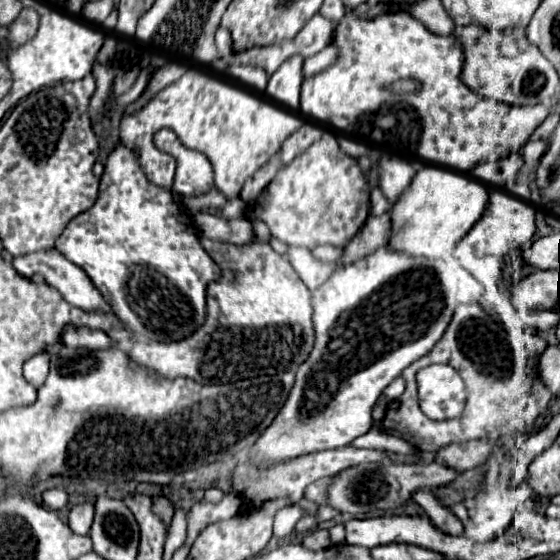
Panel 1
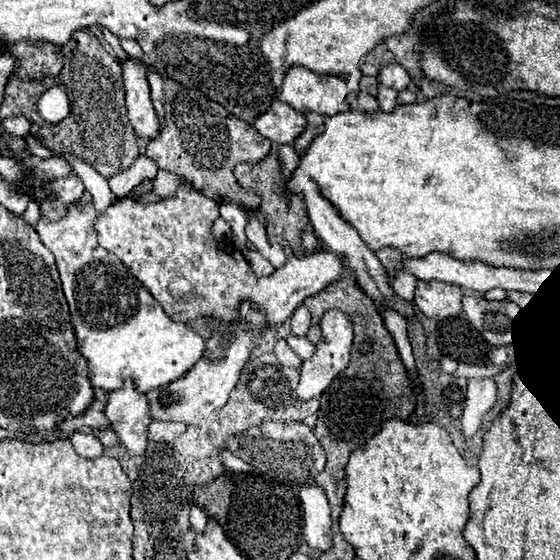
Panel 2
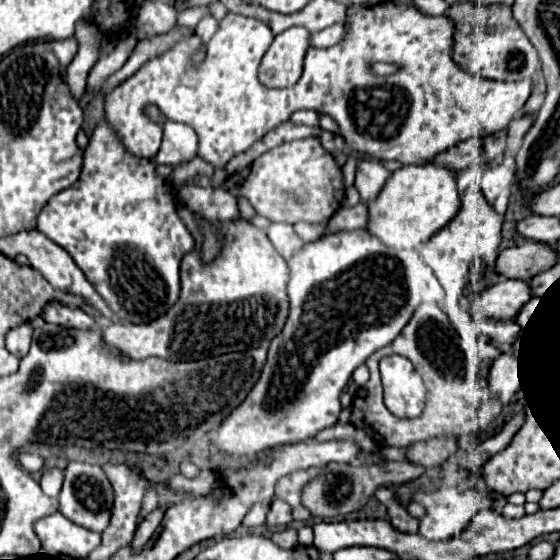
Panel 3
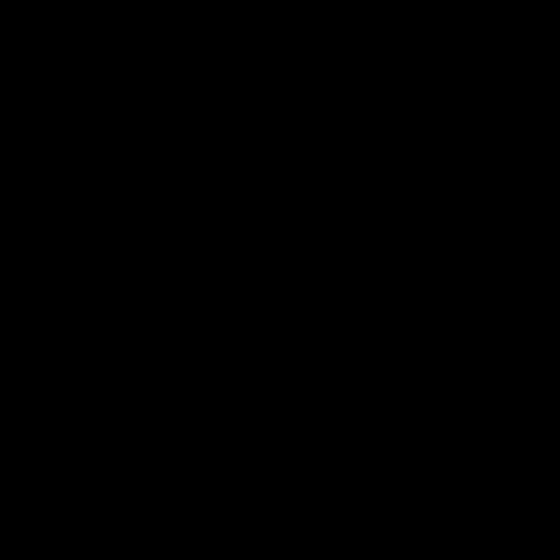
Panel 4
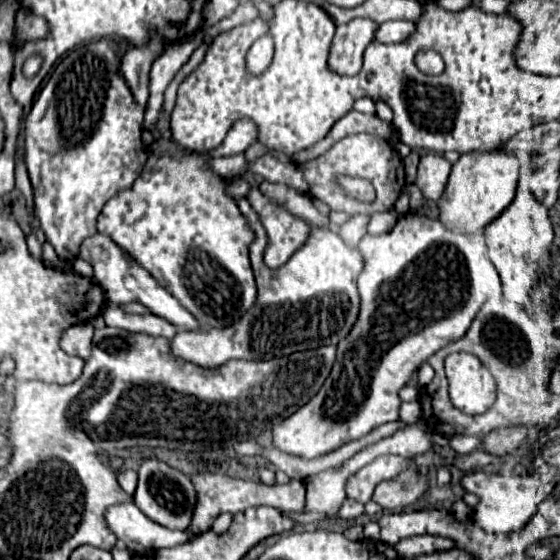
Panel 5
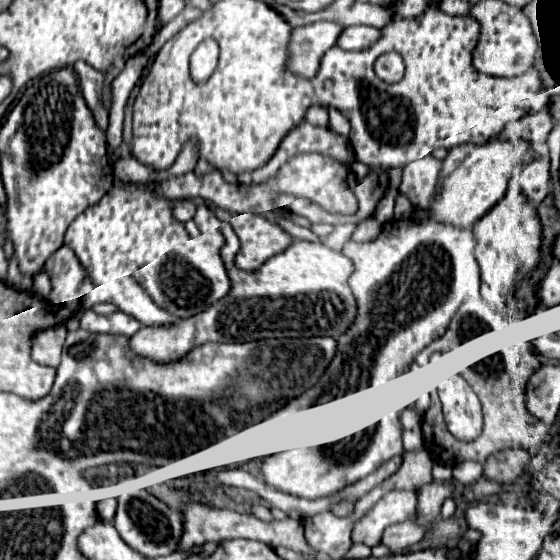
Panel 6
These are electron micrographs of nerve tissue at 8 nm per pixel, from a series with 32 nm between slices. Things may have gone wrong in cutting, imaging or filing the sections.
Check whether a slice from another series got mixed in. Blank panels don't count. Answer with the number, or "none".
2

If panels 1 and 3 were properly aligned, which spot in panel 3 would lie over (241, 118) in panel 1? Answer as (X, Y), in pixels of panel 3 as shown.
(225, 104)

